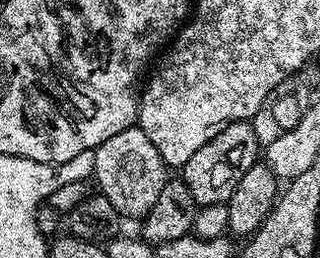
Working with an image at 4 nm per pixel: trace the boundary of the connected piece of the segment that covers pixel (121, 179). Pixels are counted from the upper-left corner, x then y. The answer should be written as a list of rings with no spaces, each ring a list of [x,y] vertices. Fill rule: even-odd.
[[[133,125],[122,129],[122,133],[114,133],[114,137],[110,137],[101,147],[97,147],[95,152],[92,174],[95,186],[100,186],[97,187],[99,194],[104,195],[106,201],[114,205],[114,209],[118,209],[121,217],[144,217],[148,214],[164,183],[170,178],[169,168],[162,161],[158,149],[154,149],[150,137],[142,133],[140,126]]]

